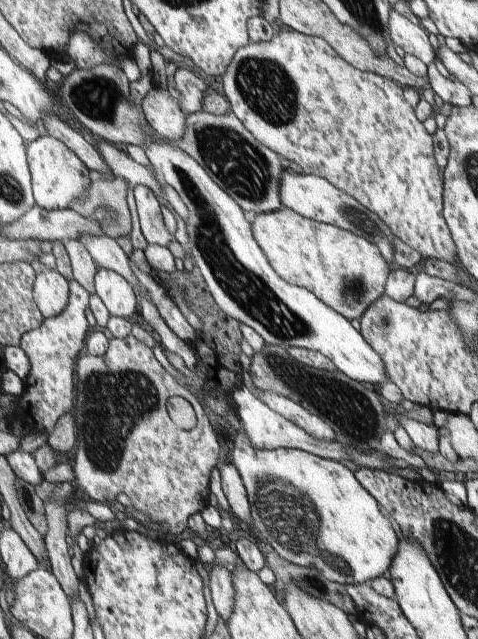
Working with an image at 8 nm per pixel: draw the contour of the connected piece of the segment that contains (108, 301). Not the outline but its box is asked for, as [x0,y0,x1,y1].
[94,269,135,319]

